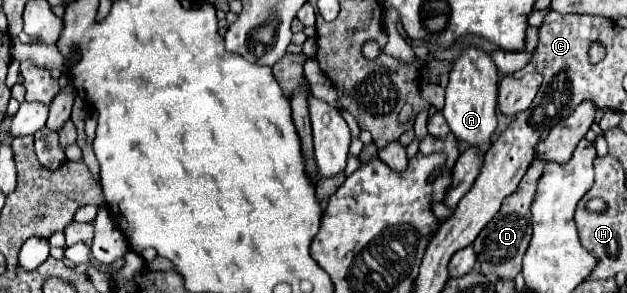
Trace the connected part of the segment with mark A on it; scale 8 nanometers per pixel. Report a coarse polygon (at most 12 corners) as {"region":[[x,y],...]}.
{"region":[[470,48],[454,60],[442,114],[458,142],[486,152],[498,70]]}

